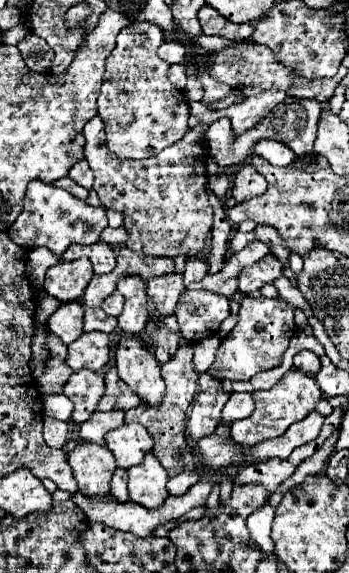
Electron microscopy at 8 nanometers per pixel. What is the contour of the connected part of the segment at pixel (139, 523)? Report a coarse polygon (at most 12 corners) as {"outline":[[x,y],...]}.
{"outline":[[214,480],[170,496],[162,508],[72,496],[90,522],[150,536],[158,526],[204,506]]}

